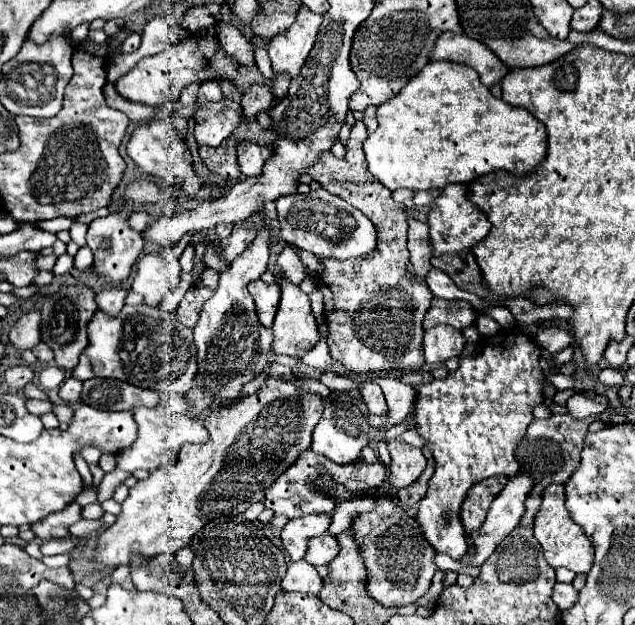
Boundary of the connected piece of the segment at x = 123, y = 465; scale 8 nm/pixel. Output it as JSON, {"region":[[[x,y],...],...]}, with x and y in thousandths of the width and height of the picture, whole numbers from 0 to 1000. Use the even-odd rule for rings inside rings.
{"region":[[[257,650],[213,653],[209,666],[219,682],[219,701],[209,707],[209,717],[200,717],[184,726],[184,749],[200,752],[200,755],[209,755],[216,749],[244,752],[250,746],[272,746],[279,739],[279,726],[282,726],[285,714],[291,714],[298,707],[317,710],[317,707],[326,707],[326,701],[329,701],[320,678],[313,678],[310,672],[304,672],[291,662],[269,662]]]}

